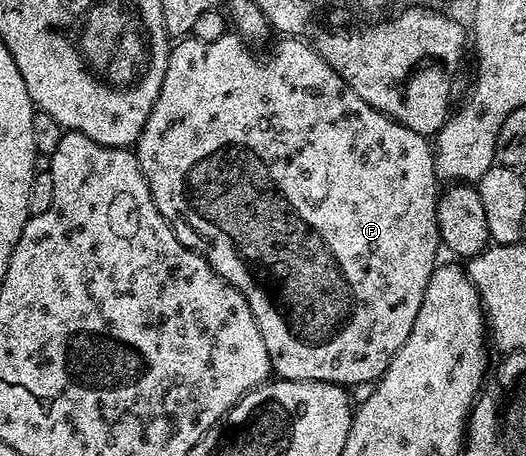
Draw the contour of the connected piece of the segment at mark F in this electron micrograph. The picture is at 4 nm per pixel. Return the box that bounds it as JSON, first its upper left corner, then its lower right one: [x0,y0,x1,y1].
[133,34,441,386]

